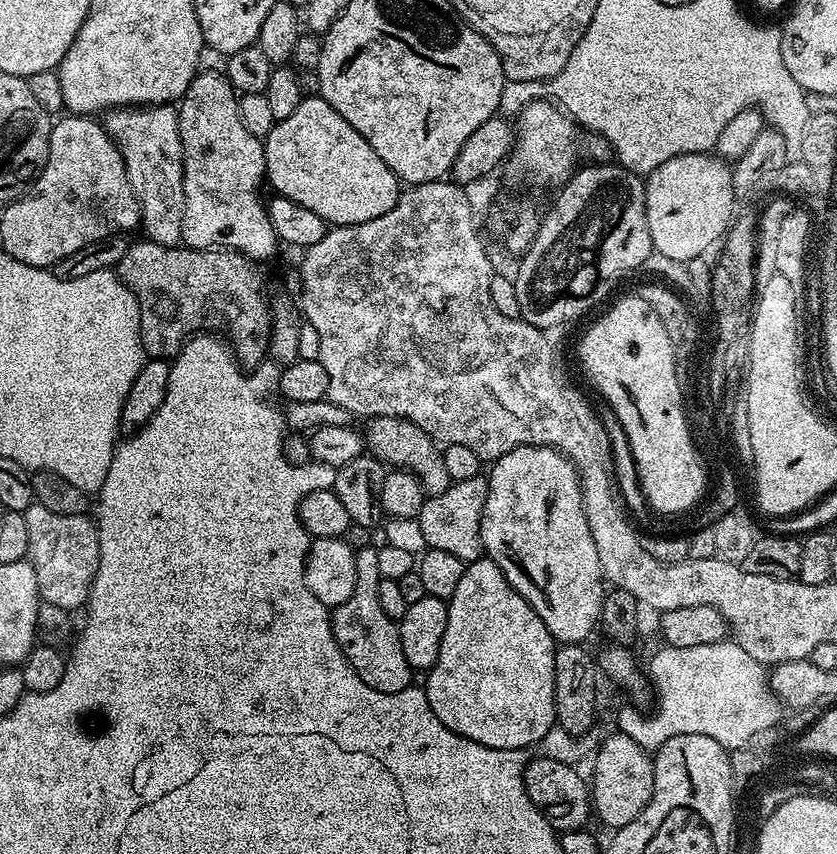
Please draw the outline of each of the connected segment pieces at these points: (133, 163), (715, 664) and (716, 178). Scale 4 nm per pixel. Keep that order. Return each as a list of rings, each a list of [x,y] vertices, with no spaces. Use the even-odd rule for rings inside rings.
[[[153,104],[151,106],[125,106],[122,108],[113,108],[103,117],[102,123],[108,132],[108,136],[116,143],[117,150],[120,151],[122,162],[126,166],[126,178],[130,178],[130,186],[136,195],[136,201],[140,204],[140,222],[142,232],[147,239],[158,242],[162,246],[177,247],[181,243],[180,235],[182,234],[182,214],[184,213],[184,191],[182,182],[184,181],[184,151],[180,141],[180,131],[178,130],[178,118],[176,117],[177,109],[172,104]]]
[[[725,638],[710,646],[660,646],[653,654],[646,672],[654,689],[656,709],[647,716],[639,707],[627,706],[617,714],[615,725],[619,732],[634,738],[638,746],[655,750],[662,746],[662,742],[678,738],[678,734],[706,734],[706,738],[714,738],[714,742],[731,750],[745,747],[757,732],[777,727],[776,719],[780,716],[782,706],[772,694],[770,676],[765,665],[750,658],[750,654],[746,654],[746,650],[742,650],[742,646],[731,639]]]
[[[691,152],[661,160],[644,180],[646,222],[653,249],[668,260],[695,261],[723,237],[732,222],[732,168],[719,155],[707,152]]]

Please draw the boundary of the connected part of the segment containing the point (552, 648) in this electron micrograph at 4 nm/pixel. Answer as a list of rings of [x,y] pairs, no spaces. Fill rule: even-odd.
[[[481,558],[465,567],[458,590],[447,601],[448,617],[446,634],[442,634],[442,650],[438,650],[438,662],[427,669],[428,684],[423,685],[428,696],[430,710],[450,730],[462,734],[467,740],[478,742],[494,750],[525,750],[539,745],[540,739],[556,724],[554,706],[554,662],[557,641],[552,639],[546,622],[510,586],[506,574],[494,561]]]

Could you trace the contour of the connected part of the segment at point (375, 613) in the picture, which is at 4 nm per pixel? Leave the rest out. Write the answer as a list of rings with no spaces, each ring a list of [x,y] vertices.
[[[369,546],[356,552],[357,578],[353,593],[346,602],[331,609],[332,633],[346,654],[348,664],[354,666],[358,678],[366,682],[366,686],[374,686],[374,690],[382,690],[386,694],[394,694],[406,690],[413,683],[414,670],[410,662],[406,662],[406,654],[402,654],[402,638],[397,621],[386,618],[382,606],[378,602],[378,554],[376,548]]]

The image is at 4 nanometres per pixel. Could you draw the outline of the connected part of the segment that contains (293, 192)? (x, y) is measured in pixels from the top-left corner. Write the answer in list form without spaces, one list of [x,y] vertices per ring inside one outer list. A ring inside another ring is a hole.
[[[319,94],[305,96],[300,101],[298,110],[290,114],[290,118],[276,121],[268,136],[263,137],[264,153],[266,154],[266,180],[272,183],[272,192],[278,196],[290,198],[290,202],[298,202],[298,206],[306,206],[306,210],[314,210],[318,218],[322,218],[329,226],[341,224],[361,224],[370,222],[370,218],[378,218],[386,214],[398,202],[402,191],[402,182],[374,154],[370,142],[330,106]]]

